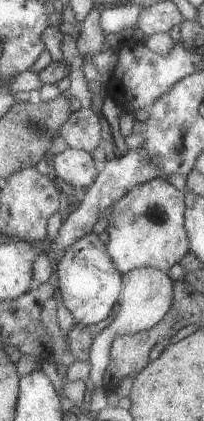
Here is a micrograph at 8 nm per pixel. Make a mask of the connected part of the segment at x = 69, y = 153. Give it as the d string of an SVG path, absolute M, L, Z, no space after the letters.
M68 147L52 161L58 180L73 187L91 188L99 177L94 157L88 151Z

